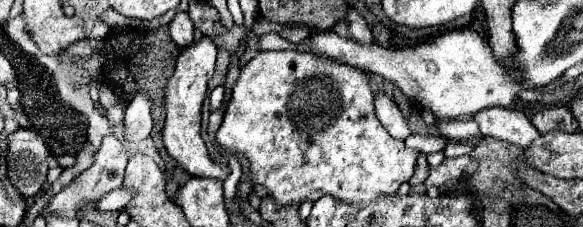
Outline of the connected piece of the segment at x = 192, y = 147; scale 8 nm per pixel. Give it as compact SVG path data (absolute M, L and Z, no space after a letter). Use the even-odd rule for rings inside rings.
M202 38L194 46L188 46L180 52L176 60L176 70L166 84L166 122L164 122L164 146L168 154L190 174L196 178L216 178L224 182L230 174L226 164L214 162L206 150L206 144L200 136L202 122L202 102L208 92L208 80L214 74L216 62L216 46L212 40Z

